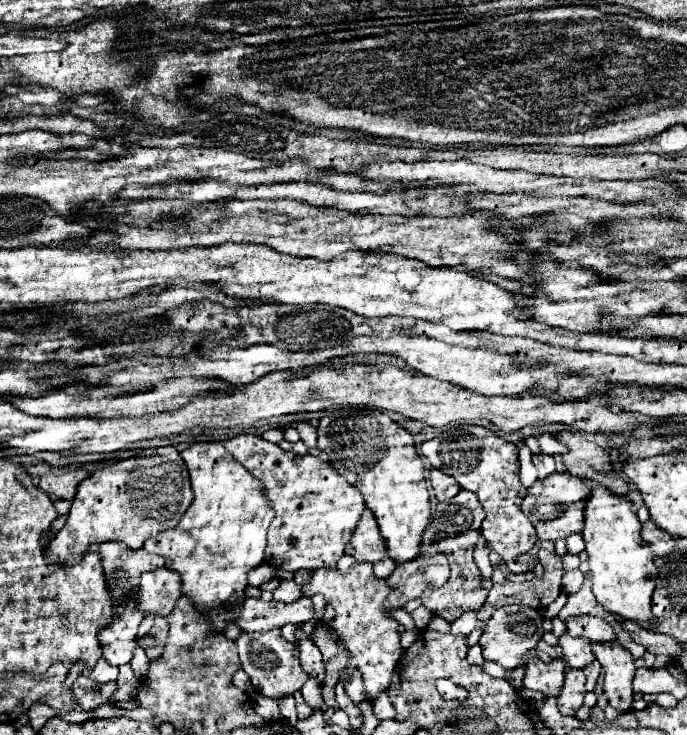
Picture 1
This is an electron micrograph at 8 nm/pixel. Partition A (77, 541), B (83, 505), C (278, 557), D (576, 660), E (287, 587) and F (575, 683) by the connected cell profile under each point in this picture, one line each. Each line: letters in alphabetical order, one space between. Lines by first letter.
A B
C
D
E
F

